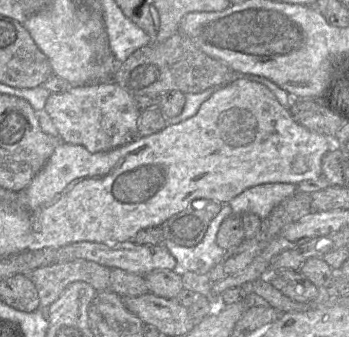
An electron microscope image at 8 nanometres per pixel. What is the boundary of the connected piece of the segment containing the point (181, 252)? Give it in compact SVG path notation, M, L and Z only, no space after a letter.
M229 203L223 205L220 212L210 222L204 238L196 246L184 247L170 240L163 240L163 245L175 258L179 271L207 275L222 260L225 250L216 243L216 236L222 221L232 214L233 210Z

